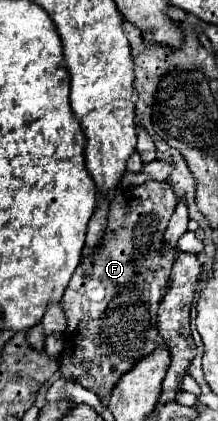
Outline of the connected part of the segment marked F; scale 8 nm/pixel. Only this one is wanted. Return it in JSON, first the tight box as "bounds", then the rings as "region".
{"bounds":[59,182,177,400],"region":[[[145,182],[137,188],[119,192],[109,204],[107,230],[103,242],[87,256],[83,256],[77,266],[61,304],[65,306],[65,348],[59,358],[59,372],[63,378],[79,382],[83,388],[95,392],[101,400],[111,394],[119,378],[129,372],[141,356],[149,356],[159,344],[161,336],[157,332],[157,308],[165,296],[165,288],[171,274],[171,264],[177,256],[177,248],[169,248],[163,242],[163,234],[171,214],[175,212],[177,196],[169,182]]]}

